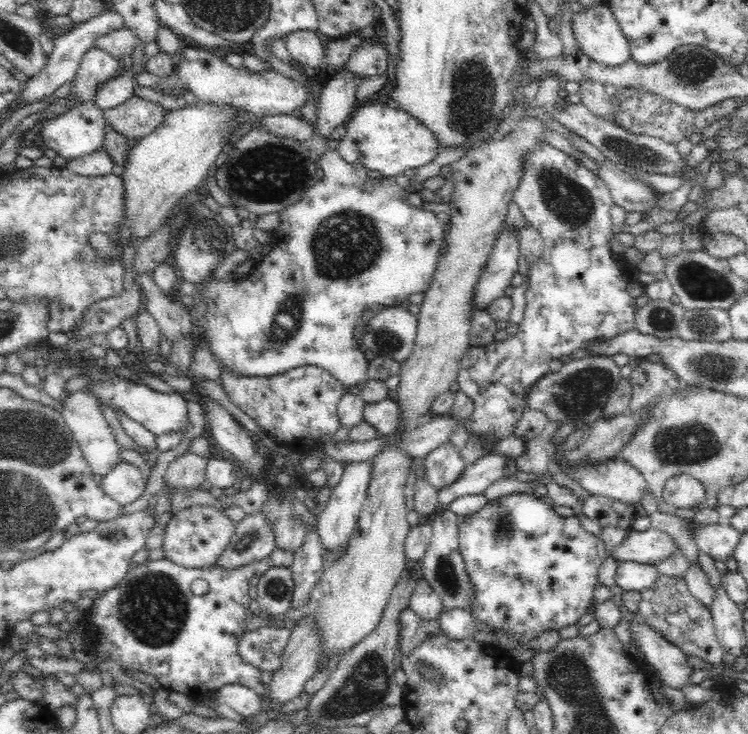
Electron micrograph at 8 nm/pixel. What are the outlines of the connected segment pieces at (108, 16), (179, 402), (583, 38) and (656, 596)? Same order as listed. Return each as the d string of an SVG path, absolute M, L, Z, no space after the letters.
M111 9L110 11L100 12L100 14L90 18L90 20L86 20L86 22L74 24L71 29L59 37L55 36L53 40L53 50L49 57L46 58L46 64L36 75L29 77L18 100L22 100L22 102L39 101L44 97L50 96L63 84L70 84L74 76L76 76L82 56L84 56L90 48L94 47L94 42L96 42L100 36L104 36L104 34L108 34L108 32L112 32L112 30L118 30L120 27L124 27L121 14Z
M95 367L86 375L92 375L94 382L88 387L93 387L106 405L112 409L124 411L132 420L136 420L148 432L152 432L155 437L168 432L180 432L180 434L188 432L188 426L190 426L188 404L179 395L162 394L144 384L135 384L129 380L122 380L118 376L107 376L102 374L101 370L102 368Z
M609 6L586 7L571 21L580 50L592 60L618 67L631 58L630 43Z
M659 574L654 588L642 591L638 614L654 632L659 632L668 642L677 646L687 657L693 656L712 665L720 665L724 648L715 635L711 610L696 601L688 590L685 579L668 578Z

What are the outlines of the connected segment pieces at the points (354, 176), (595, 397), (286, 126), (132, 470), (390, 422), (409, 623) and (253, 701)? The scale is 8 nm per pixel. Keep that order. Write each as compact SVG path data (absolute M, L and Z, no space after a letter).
M328 148L327 151L321 154L321 157L318 160L318 169L320 171L320 176L318 177L315 184L312 184L306 190L303 192L302 198L294 204L291 204L289 207L286 207L284 210L278 212L278 222L279 222L279 228L276 228L275 231L270 233L270 241L268 242L270 246L270 250L267 254L258 257L258 262L252 266L251 271L244 277L242 280L234 281L232 275L229 275L224 280L207 280L202 285L204 285L203 290L201 291L202 295L206 297L206 339L210 342L210 349L212 350L212 353L216 356L216 359L220 361L220 365L222 366L229 366L229 368L234 368L235 372L242 373L243 376L275 376L277 374L280 374L282 372L287 372L290 370L290 368L297 368L298 366L303 365L313 365L319 368L322 368L326 370L330 375L336 380L338 380L343 386L351 387L353 385L361 385L366 380L369 379L368 377L368 370L369 370L369 362L371 356L366 353L362 349L362 343L353 336L354 330L356 326L359 326L363 324L364 319L368 316L368 314L371 313L371 307L374 306L374 304L386 304L388 307L394 307L399 305L404 305L405 301L407 300L407 297L410 296L410 294L414 294L416 292L424 292L426 290L426 287L428 284L430 284L430 281L432 280L433 270L437 263L437 258L439 256L439 252L441 250L442 244L443 244L443 235L444 230L442 228L442 223L439 222L437 215L434 213L428 212L427 210L417 209L416 207L413 207L408 203L408 194L412 194L413 192L416 192L416 190L412 190L412 180L410 177L405 175L404 173L392 176L392 177L382 177L380 175L372 175L371 173L367 172L363 166L360 166L360 164L348 164L341 156L340 153L337 151L337 149Z
M608 356L574 359L558 372L549 371L538 378L526 392L526 409L540 411L559 427L573 424L575 428L604 418L604 406L622 380L620 368Z
M299 114L260 118L263 128L276 133L276 135L294 138L305 144L308 144L314 136L315 124Z
M120 463L104 476L100 485L108 496L123 504L133 503L146 488L147 478L138 466Z
M392 398L364 406L362 420L374 428L376 434L389 435L400 425L398 418L398 405Z
M404 608L399 613L399 621L401 624L398 655L399 658L408 658L412 654L412 650L416 648L422 641L432 636L446 636L448 640L452 640L444 630L442 630L438 620L426 620L422 622L417 614Z
M225 684L218 690L224 697L224 704L245 718L258 716L262 712L261 698L248 686Z

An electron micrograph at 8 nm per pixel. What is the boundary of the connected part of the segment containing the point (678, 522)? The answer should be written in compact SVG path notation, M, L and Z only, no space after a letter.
M656 511L650 516L651 527L656 530L664 530L672 535L672 539L680 545L682 555L688 559L690 564L700 567L699 550L697 544L693 540L693 524L694 519L680 518L674 514L666 514Z

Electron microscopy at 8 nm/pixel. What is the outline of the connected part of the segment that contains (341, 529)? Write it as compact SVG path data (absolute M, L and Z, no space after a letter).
M370 462L351 463L349 466L344 466L344 468L342 479L336 486L333 486L328 501L318 516L319 525L316 531L319 534L321 547L326 554L332 554L335 551L341 552L350 542L367 497Z

